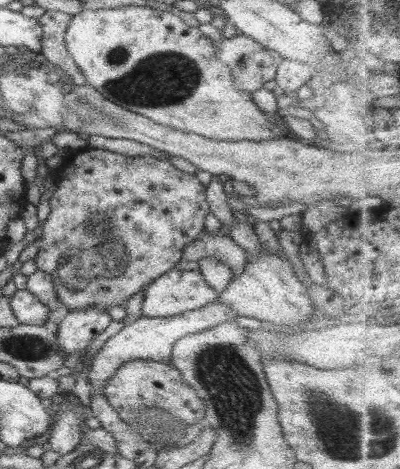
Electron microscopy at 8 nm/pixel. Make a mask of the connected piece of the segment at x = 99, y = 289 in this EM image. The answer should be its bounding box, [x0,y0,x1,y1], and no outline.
[33,147,210,312]

